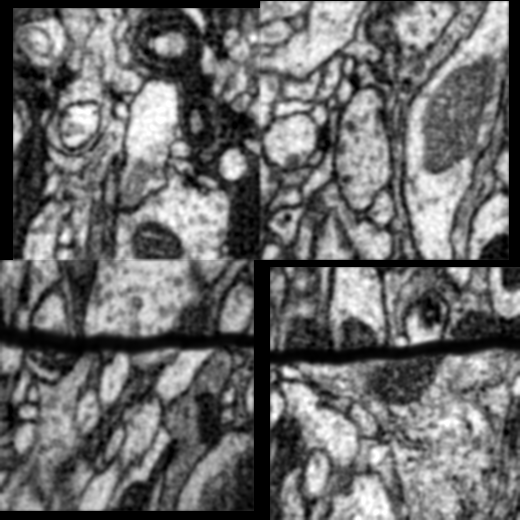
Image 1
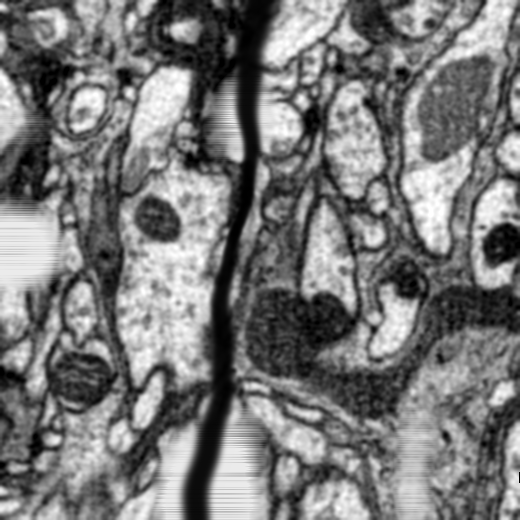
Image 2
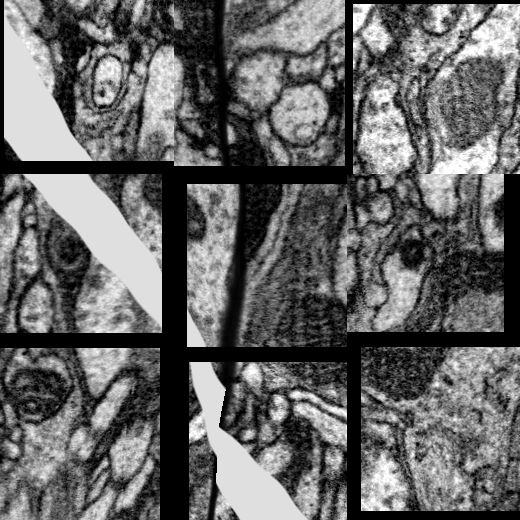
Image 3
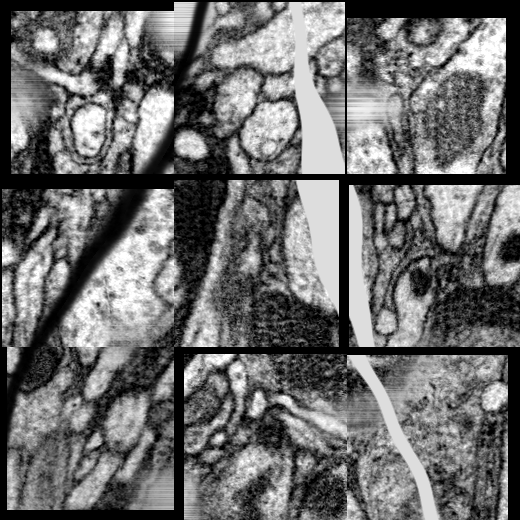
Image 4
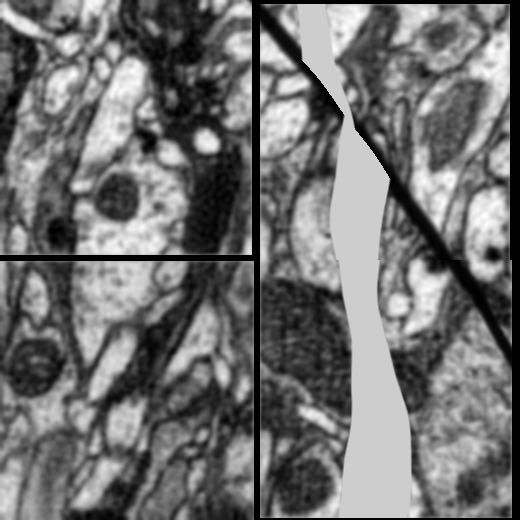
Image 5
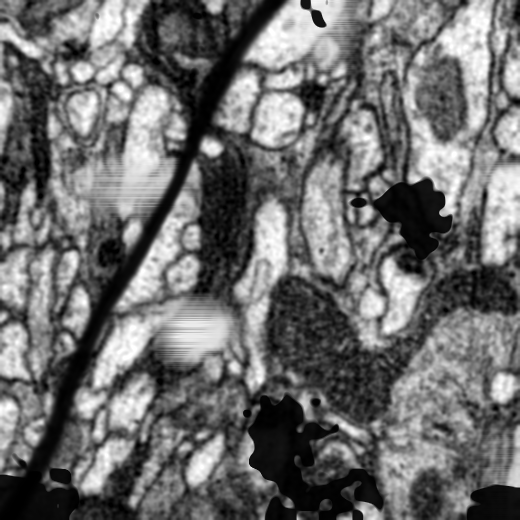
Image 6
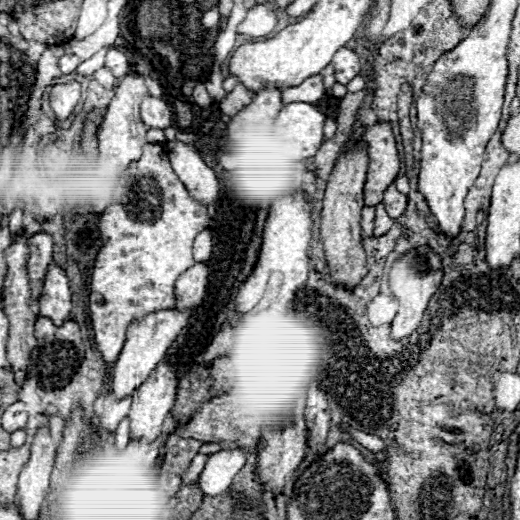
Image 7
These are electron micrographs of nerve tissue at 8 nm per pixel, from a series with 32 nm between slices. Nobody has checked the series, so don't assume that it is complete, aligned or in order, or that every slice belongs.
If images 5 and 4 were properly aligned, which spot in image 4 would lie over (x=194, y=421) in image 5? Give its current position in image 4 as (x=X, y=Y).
(x=207, y=429)

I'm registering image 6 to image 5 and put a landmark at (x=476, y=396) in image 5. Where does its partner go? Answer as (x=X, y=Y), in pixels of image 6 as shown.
(x=440, y=404)

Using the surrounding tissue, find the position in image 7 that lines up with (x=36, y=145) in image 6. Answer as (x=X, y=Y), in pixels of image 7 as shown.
(x=15, y=132)

